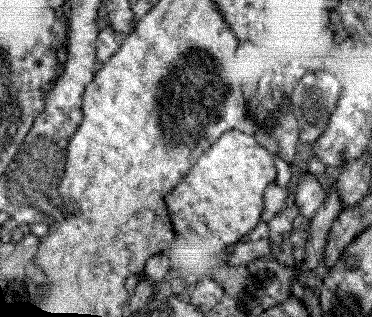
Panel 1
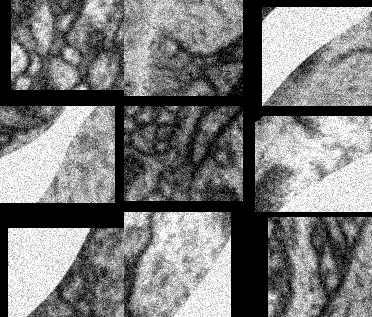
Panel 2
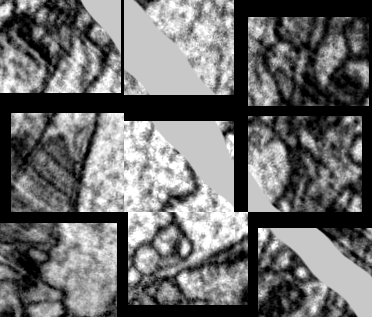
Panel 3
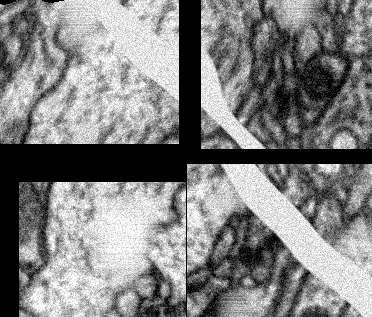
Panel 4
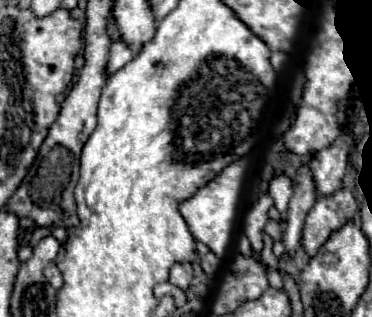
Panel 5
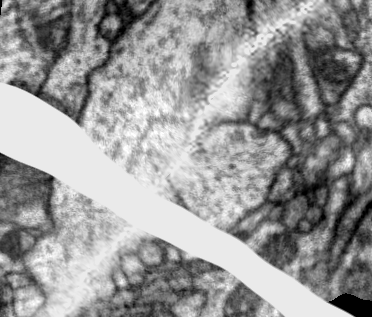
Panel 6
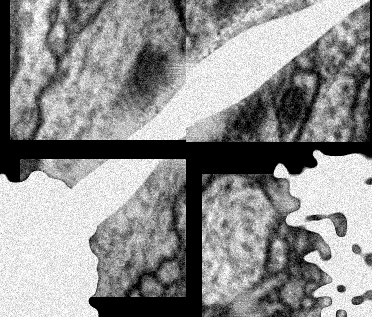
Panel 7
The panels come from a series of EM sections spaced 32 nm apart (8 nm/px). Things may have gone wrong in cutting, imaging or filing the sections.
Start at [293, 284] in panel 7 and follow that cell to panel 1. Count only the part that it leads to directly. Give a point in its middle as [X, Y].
[283, 253]

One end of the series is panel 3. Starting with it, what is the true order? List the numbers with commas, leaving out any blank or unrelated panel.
3, 4, 6, 7, 2, 1, 5

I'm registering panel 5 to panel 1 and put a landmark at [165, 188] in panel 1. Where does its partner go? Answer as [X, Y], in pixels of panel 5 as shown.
[179, 192]

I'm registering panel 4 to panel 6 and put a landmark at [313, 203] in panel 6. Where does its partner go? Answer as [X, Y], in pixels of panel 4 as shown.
[257, 262]

